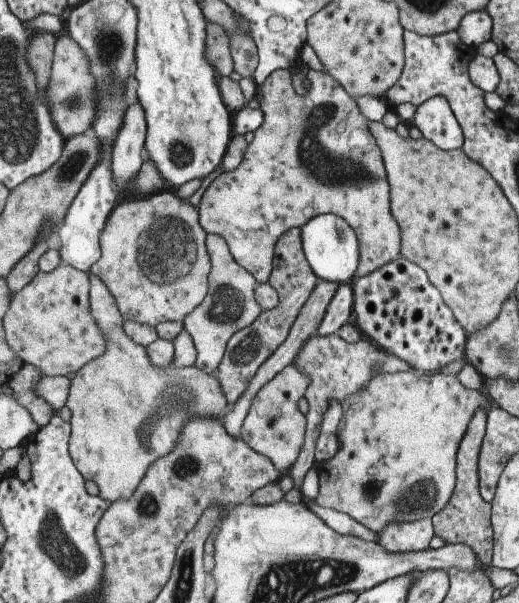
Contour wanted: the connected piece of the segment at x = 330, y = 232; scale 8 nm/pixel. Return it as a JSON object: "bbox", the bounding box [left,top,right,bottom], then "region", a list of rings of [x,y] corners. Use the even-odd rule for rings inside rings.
{"bbox":[301,213,359,283],"region":[[[333,213],[314,216],[301,229],[302,249],[309,266],[321,281],[352,283],[359,264],[359,241],[355,231],[340,216]]]}

